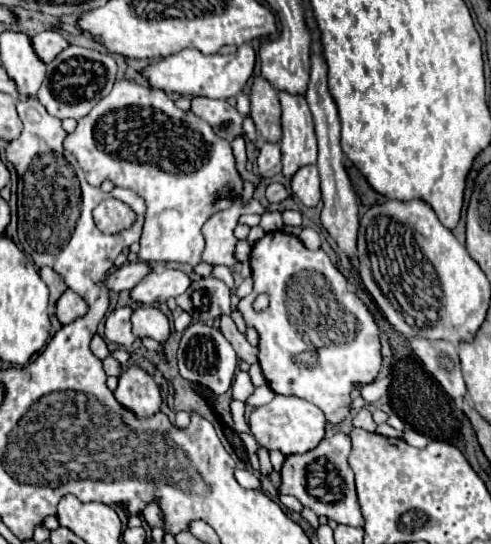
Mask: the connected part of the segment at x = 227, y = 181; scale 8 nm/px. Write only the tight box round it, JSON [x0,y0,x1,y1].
[65,79,243,265]

